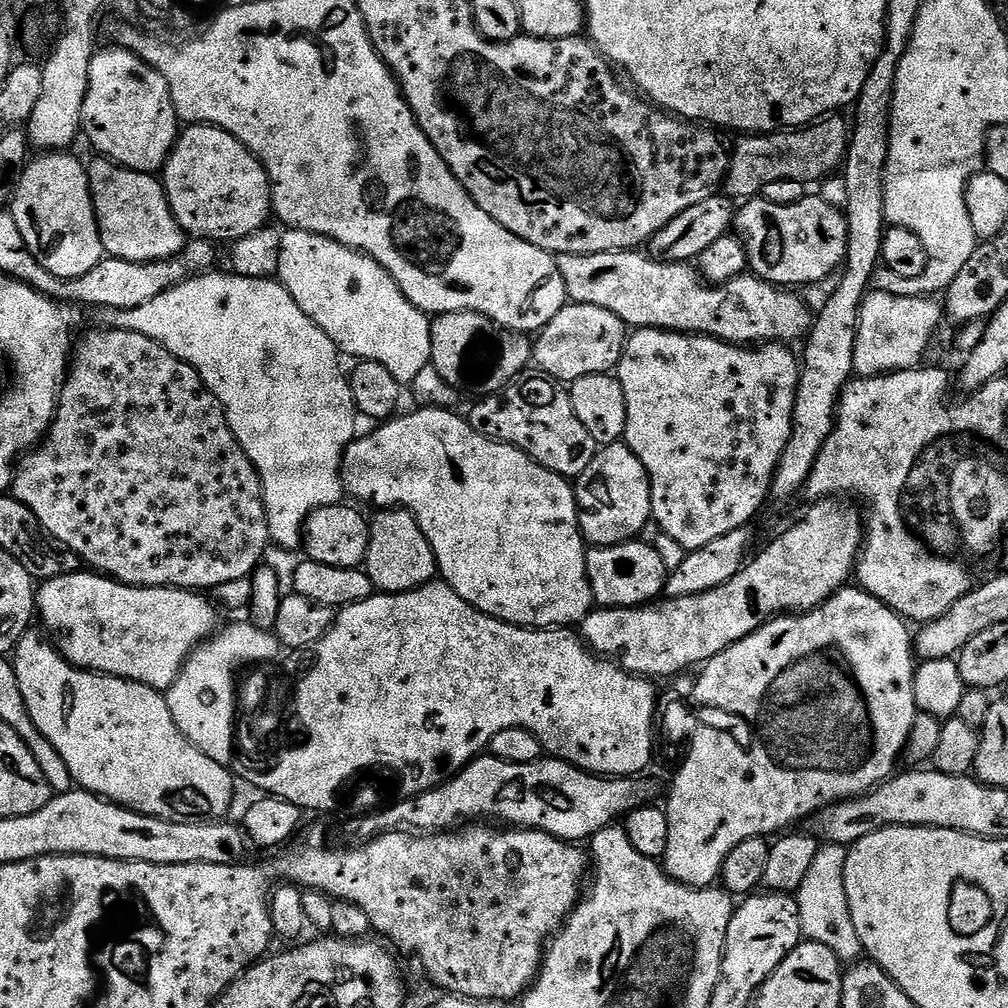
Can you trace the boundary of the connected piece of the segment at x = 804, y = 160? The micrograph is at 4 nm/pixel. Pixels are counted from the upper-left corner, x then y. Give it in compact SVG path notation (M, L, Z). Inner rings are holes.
M829 114L819 122L813 122L807 126L801 126L799 128L793 128L791 130L768 130L765 131L763 134L748 134L745 135L743 138L737 139L740 140L734 147L731 149L732 160L728 164L728 176L724 179L724 183L722 185L723 191L727 193L727 195L731 196L733 201L736 202L744 202L747 201L749 198L756 198L763 193L763 190L766 186L770 186L770 182L778 182L782 178L794 178L795 180L802 180L805 182L811 182L811 180L820 180L823 176L828 176L831 174L832 171L839 169L844 162L844 156L848 153L848 138L850 135L850 124L847 119L843 120L843 115L840 114Z

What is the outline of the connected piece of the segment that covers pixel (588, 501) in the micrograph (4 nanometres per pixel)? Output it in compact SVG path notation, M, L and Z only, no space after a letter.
M617 442L597 451L594 462L582 470L582 474L575 477L576 507L580 509L580 533L589 545L598 548L609 548L612 544L627 544L630 540L637 539L642 526L652 519L652 491L646 470L642 462L628 449L628 445Z

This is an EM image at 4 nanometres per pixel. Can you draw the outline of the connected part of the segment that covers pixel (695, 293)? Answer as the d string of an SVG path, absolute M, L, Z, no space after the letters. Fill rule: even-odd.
M629 250L627 252L603 252L602 254L590 254L589 256L575 256L574 254L566 254L565 256L556 257L556 265L562 274L562 282L568 291L568 298L574 304L589 304L590 306L602 306L602 310L610 310L610 314L618 314L618 318L622 318L624 323L637 328L661 328L667 332L687 332L697 336L712 336L715 340L724 340L727 344L737 346L759 346L769 342L792 342L788 340L803 341L808 333L812 331L812 323L814 321L813 309L808 309L798 297L795 291L785 290L783 287L775 284L768 284L765 280L759 280L758 277L745 274L734 278L725 284L717 284L715 286L707 283L699 271L691 263L688 262L669 262L666 260L654 260L651 256L640 250Z

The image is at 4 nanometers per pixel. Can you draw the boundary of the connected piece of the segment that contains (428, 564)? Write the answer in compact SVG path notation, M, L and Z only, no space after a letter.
M392 506L387 510L380 510L376 517L371 517L366 571L372 580L373 589L384 594L412 592L415 588L421 588L423 584L430 584L437 579L434 550L411 512Z

